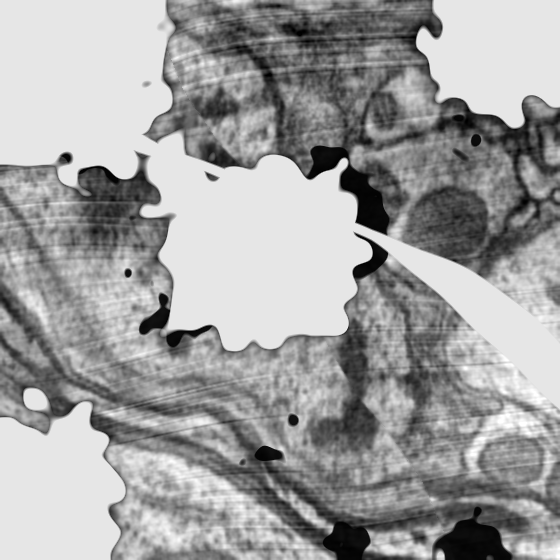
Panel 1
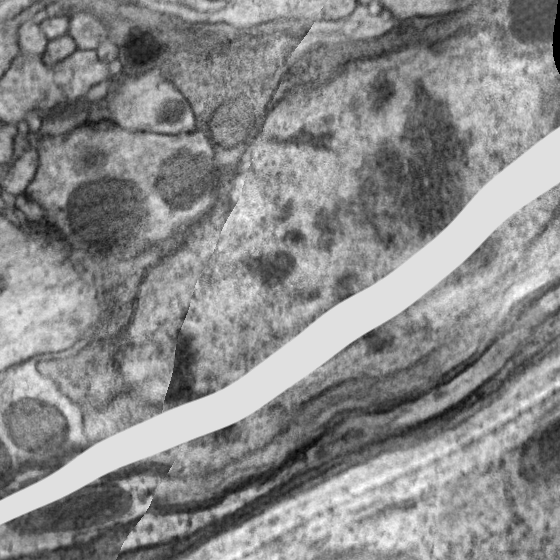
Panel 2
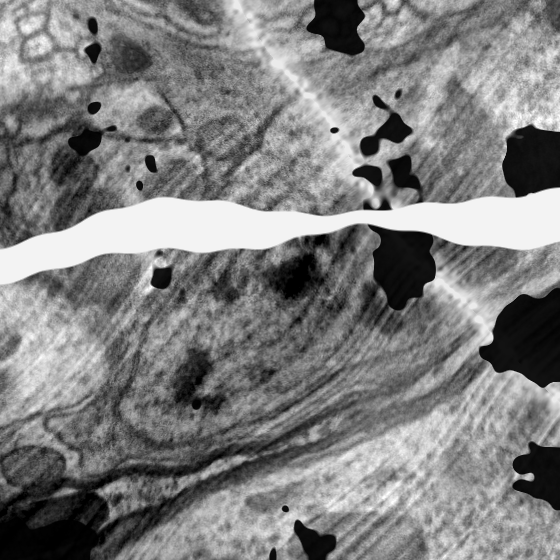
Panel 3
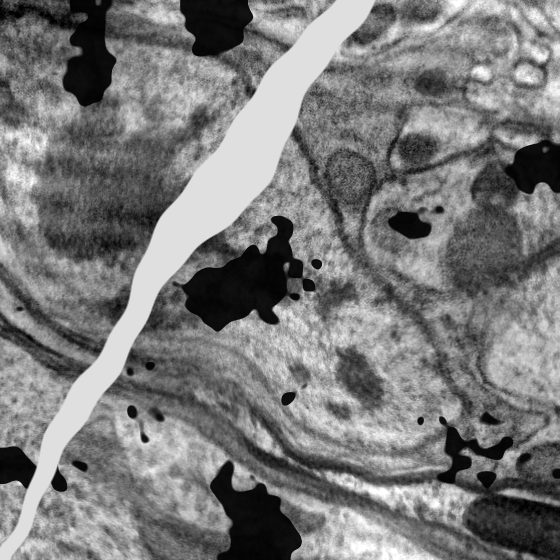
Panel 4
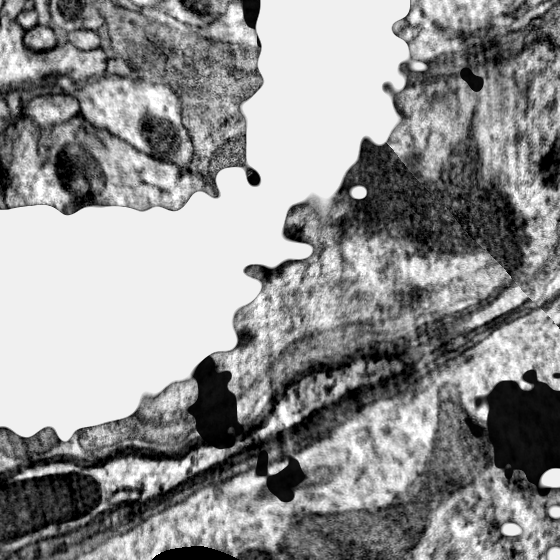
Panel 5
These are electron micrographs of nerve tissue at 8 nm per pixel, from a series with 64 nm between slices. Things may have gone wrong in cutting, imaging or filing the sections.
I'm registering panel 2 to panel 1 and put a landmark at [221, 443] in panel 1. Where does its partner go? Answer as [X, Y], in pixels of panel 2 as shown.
[336, 444]

